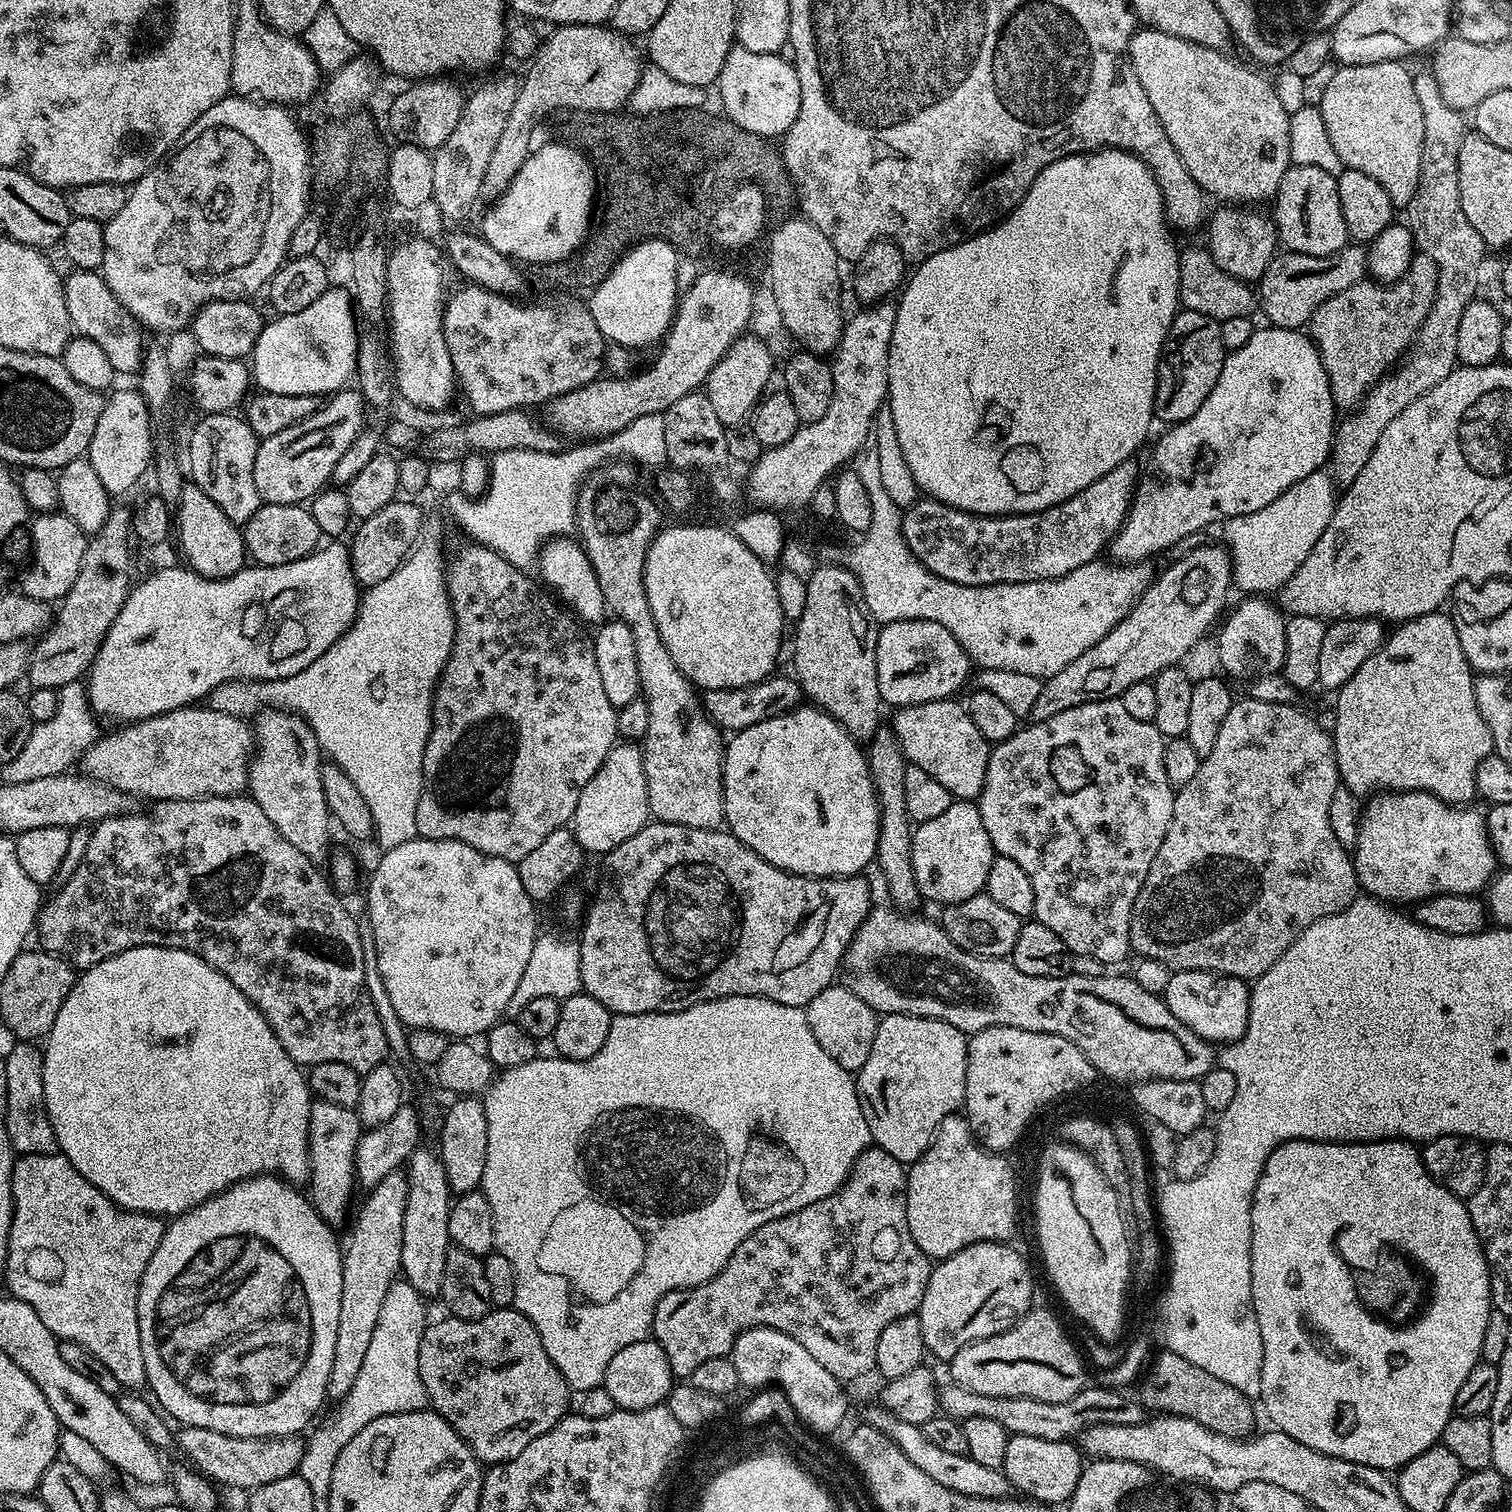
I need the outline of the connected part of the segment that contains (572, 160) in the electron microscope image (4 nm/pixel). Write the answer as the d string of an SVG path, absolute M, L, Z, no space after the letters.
M563 142L564 144L544 144L540 149L533 151L526 158L526 162L522 166L522 170L518 170L514 180L511 182L507 190L493 203L491 208L484 216L482 222L481 233L488 244L494 246L502 255L511 257L513 261L521 262L525 260L529 266L538 264L556 264L560 260L565 260L566 257L573 255L583 245L586 237L590 232L590 224L588 228L588 219L592 216L592 199L598 196L598 173L591 160L580 151L579 148L573 146L571 143Z

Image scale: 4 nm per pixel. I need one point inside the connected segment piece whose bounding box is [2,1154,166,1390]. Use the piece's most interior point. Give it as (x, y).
(72, 1254)

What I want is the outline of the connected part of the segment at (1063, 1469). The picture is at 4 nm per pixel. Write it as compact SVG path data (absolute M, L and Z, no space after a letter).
M1009 1435L1003 1466L1009 1485L1015 1491L1017 1488L1021 1497L1037 1500L1040 1504L1067 1505L1086 1463L1081 1449L1074 1445L1072 1440L1046 1442L1046 1438Z

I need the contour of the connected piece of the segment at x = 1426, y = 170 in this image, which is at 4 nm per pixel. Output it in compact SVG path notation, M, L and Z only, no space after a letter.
M1417 71L1412 81L1414 94L1418 94L1418 102L1422 106L1424 133L1418 190L1414 190L1414 198L1410 198L1406 209L1406 227L1412 232L1419 255L1434 258L1434 266L1438 266L1436 304L1430 306L1430 314L1422 322L1412 347L1400 363L1377 384L1373 384L1355 411L1345 415L1348 417L1341 424L1339 421L1335 425L1330 475L1341 489L1351 486L1354 478L1362 474L1362 466L1366 466L1370 454L1374 454L1374 446L1378 446L1382 430L1386 430L1386 426L1390 426L1390 422L1394 422L1394 418L1398 418L1398 414L1402 414L1410 402L1418 402L1422 394L1434 390L1442 378L1457 368L1458 325L1462 323L1466 306L1477 295L1476 271L1486 253L1482 234L1470 226L1462 210L1462 194L1458 186L1458 150L1464 141L1466 129L1460 117L1463 116L1461 109L1452 108L1444 101L1442 90L1438 90L1438 82L1432 77L1431 71Z

